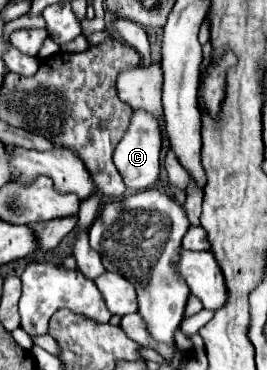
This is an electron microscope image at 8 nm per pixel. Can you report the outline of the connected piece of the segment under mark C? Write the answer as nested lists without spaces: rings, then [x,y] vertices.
[[[134,110],[130,128],[114,152],[114,164],[124,184],[130,190],[142,192],[142,190],[150,190],[156,184],[158,174],[160,174],[160,148],[162,148],[162,140],[160,140],[158,122],[154,120],[154,116],[144,110]]]

